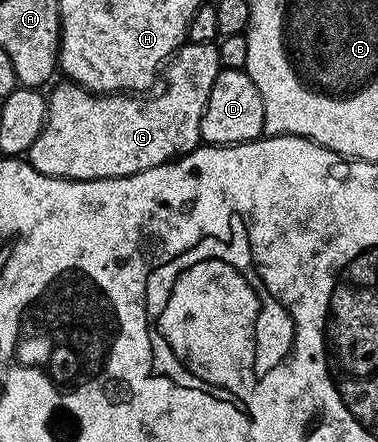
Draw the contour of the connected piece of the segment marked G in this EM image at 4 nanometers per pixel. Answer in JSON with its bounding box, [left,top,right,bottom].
[25,43,221,179]

